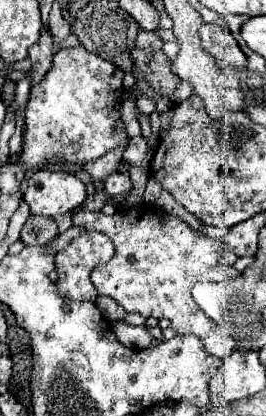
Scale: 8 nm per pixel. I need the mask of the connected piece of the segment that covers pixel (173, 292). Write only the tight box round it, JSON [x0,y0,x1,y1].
[72,203,240,357]

